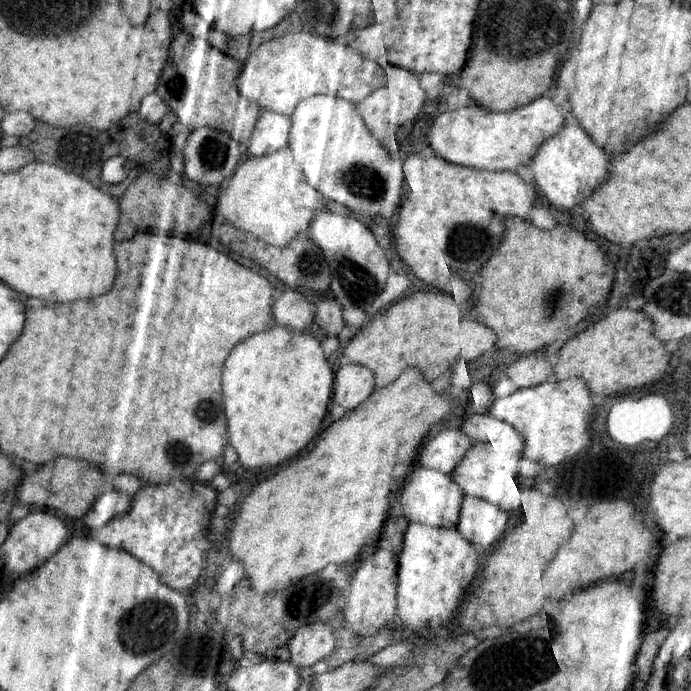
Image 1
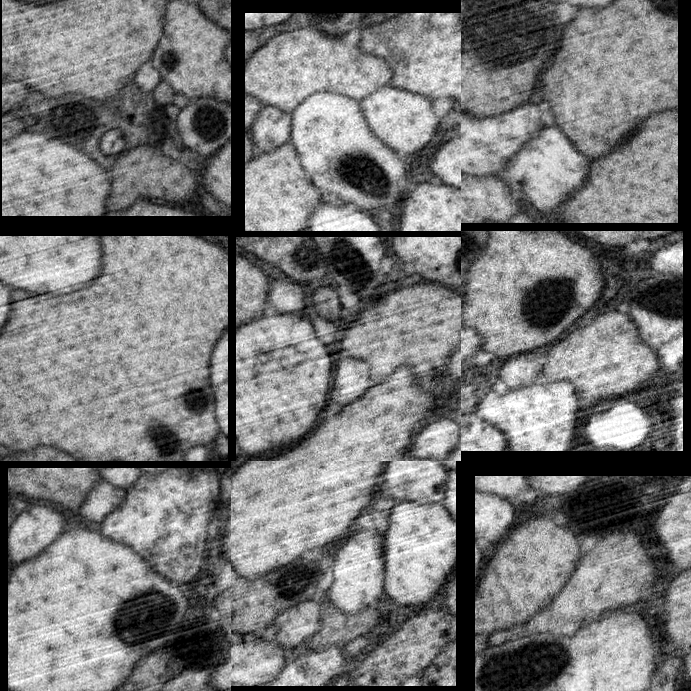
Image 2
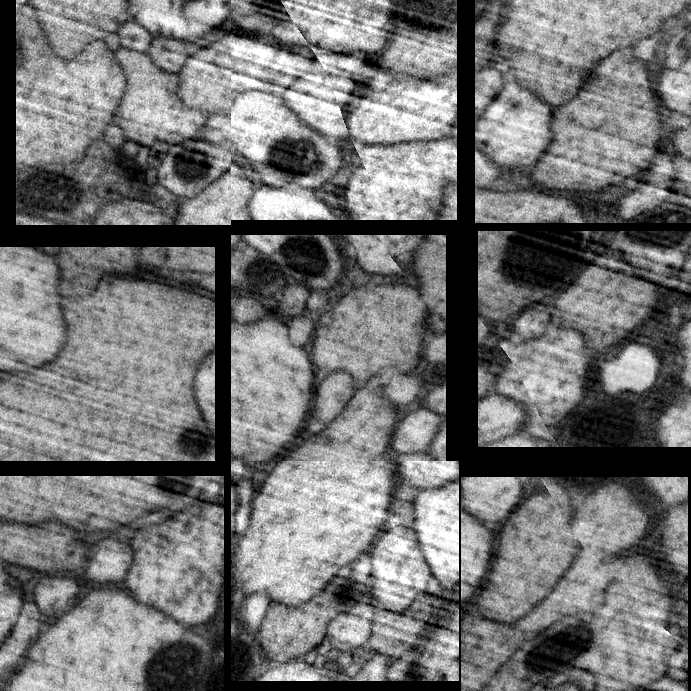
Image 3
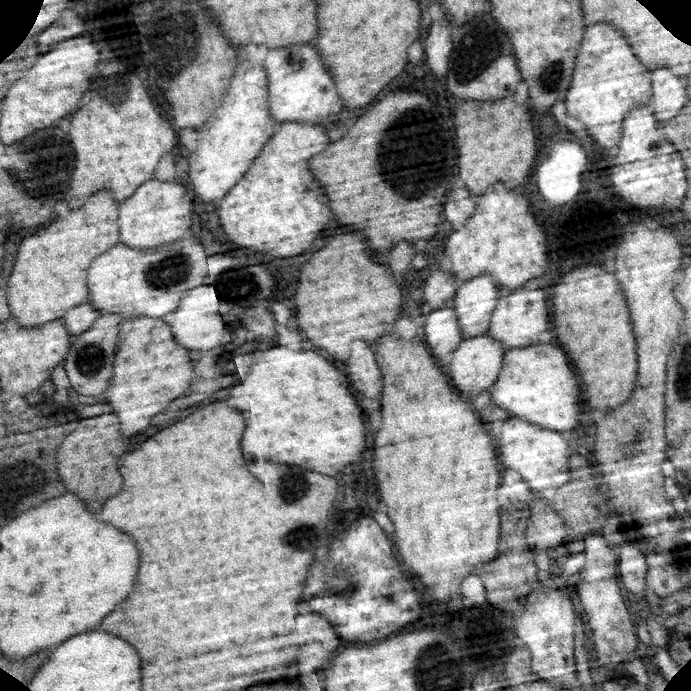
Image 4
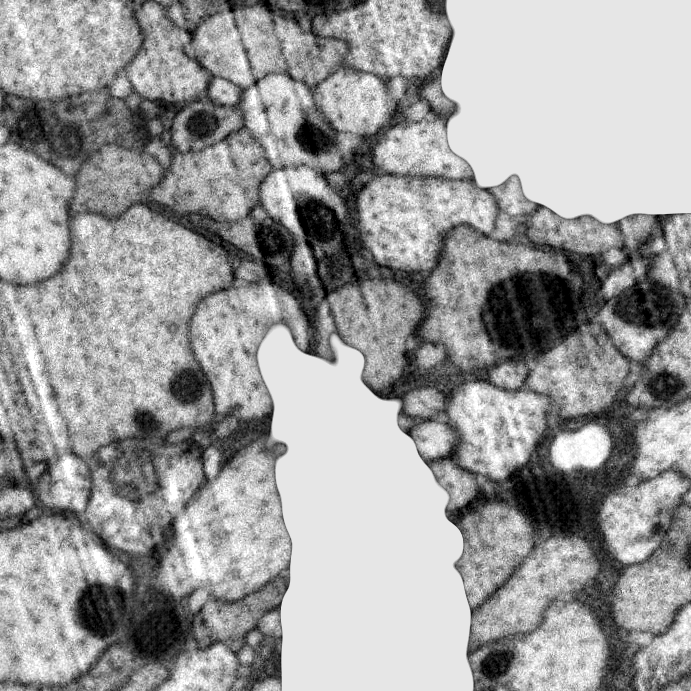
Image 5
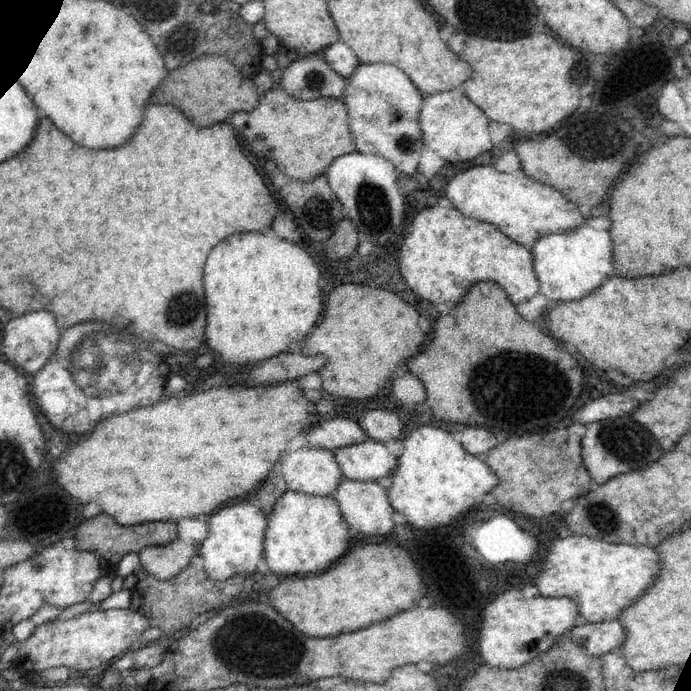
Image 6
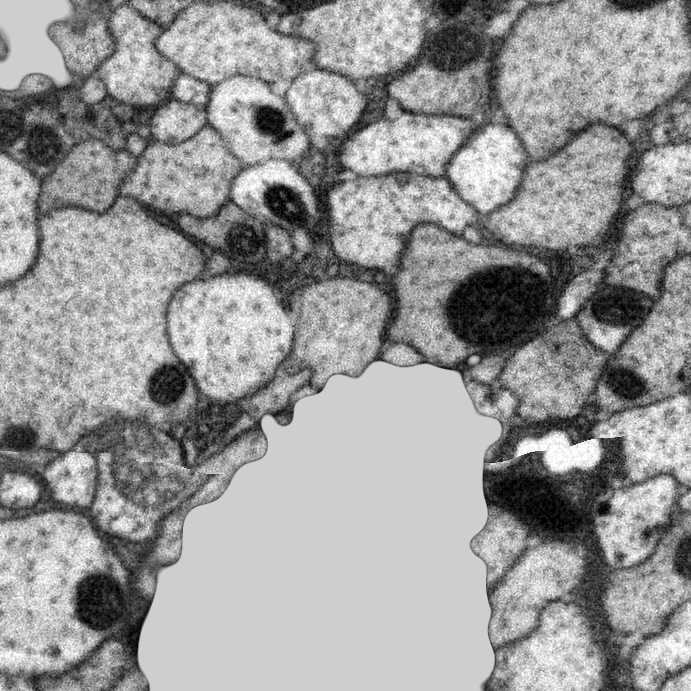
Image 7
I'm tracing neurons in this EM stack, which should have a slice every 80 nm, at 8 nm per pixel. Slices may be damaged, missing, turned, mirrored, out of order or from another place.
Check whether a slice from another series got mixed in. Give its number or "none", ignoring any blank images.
none

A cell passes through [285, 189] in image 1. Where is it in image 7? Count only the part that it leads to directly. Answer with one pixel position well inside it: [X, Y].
[194, 178]

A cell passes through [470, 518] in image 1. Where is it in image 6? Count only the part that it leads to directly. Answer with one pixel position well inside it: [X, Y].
[366, 507]

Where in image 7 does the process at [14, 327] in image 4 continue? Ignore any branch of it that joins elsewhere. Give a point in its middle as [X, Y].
[137, 75]

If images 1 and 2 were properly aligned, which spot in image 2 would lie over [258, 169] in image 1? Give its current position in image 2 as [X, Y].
[269, 167]

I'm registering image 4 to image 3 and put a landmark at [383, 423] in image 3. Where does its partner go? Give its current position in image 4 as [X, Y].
[420, 341]

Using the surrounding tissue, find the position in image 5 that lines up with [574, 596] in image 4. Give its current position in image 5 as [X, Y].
[249, 684]

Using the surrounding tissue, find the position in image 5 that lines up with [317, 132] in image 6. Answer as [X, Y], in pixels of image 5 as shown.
[225, 167]

